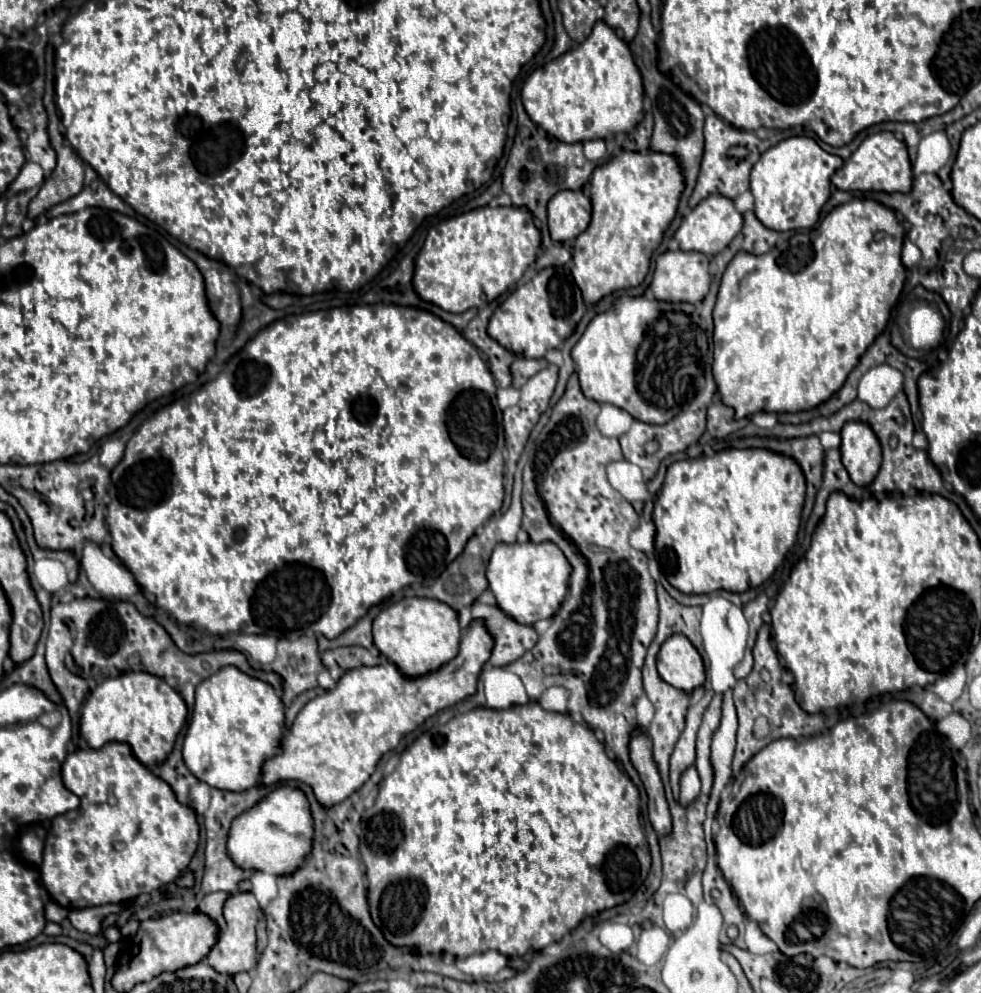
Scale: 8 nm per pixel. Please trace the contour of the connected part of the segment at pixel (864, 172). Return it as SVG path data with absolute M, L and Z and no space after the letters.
M891 131L873 133L863 139L863 143L845 161L845 165L835 171L831 181L841 191L887 191L887 193L899 191L899 193L907 193L911 189L911 181L913 181L907 145L903 141L899 141Z

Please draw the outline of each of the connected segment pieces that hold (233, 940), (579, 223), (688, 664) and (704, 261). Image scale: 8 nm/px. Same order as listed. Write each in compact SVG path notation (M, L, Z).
M237 893L231 895L225 903L223 915L227 919L227 929L221 933L217 947L211 949L207 955L209 965L223 975L237 975L241 971L249 971L253 967L253 941L255 941L255 925L257 925L257 913L259 913L259 903L253 897L253 893Z
M559 191L549 201L549 233L553 241L569 241L587 229L591 201L583 191Z
M677 633L671 635L657 655L657 671L663 681L691 693L705 683L705 665L693 643Z
M667 251L655 261L655 275L651 289L655 299L661 301L691 301L697 303L709 293L711 275L709 275L709 257L697 251Z

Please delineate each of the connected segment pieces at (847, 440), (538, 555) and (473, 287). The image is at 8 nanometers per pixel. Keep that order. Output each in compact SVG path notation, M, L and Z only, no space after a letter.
M849 421L841 429L843 465L855 485L869 485L881 467L881 443L863 421Z
M499 543L493 549L491 561L487 565L487 579L489 579L489 589L493 591L497 605L509 615L515 617L515 621L523 621L525 625L533 625L539 619L551 617L561 601L565 599L567 585L569 585L569 575L571 575L571 565L563 551L551 543Z
M485 205L479 209L471 209L463 215L441 221L437 227L429 231L425 245L415 263L413 287L415 291L419 291L421 299L435 303L441 309L451 311L451 313L463 313L471 307L479 308L480 292L485 293L487 301L493 301L523 277L525 269L535 261L539 245L541 245L541 233L535 227L533 215L527 207L515 207L515 205L489 207Z

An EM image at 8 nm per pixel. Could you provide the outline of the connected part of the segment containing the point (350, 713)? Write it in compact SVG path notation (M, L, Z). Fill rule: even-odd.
M473 619L467 627L467 633L461 639L459 655L451 659L449 663L441 665L439 669L421 675L421 677L405 677L399 667L391 661L387 665L373 665L373 667L359 667L347 671L335 689L311 699L295 719L293 727L287 731L283 739L283 753L271 757L263 765L263 783L277 783L277 781L301 781L309 783L315 791L315 797L321 805L335 805L343 799L347 799L351 793L361 789L361 785L373 775L379 759L395 749L405 733L411 733L417 725L421 725L425 719L435 715L437 711L451 707L465 697L473 695L477 691L477 679L483 669L483 665L489 661L491 651L495 647L495 639L489 633L483 619Z

